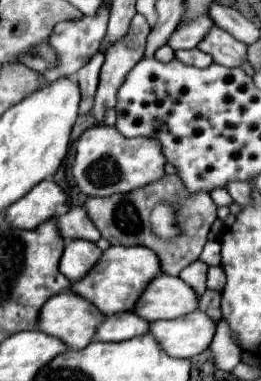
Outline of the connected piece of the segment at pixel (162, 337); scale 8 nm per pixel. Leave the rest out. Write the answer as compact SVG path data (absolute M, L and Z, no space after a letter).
M192 311L184 317L170 321L150 323L150 335L170 355L178 359L190 359L208 349L214 337L216 325L202 311Z

